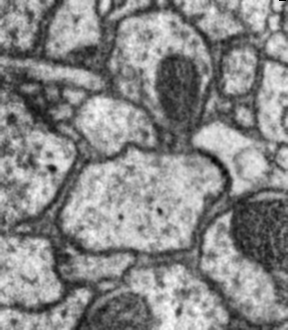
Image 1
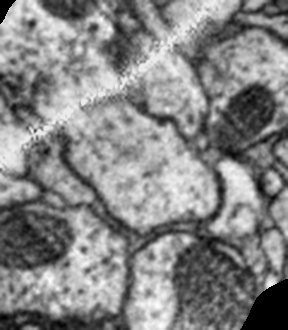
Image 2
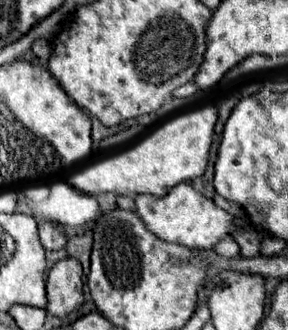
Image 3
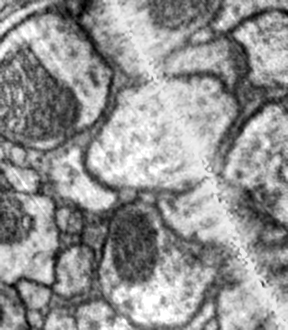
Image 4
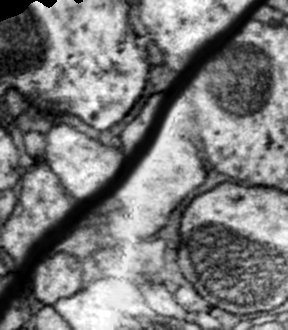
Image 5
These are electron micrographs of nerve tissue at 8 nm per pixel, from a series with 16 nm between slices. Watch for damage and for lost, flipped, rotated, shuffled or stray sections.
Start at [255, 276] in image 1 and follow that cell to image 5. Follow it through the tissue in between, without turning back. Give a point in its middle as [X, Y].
[243, 246]

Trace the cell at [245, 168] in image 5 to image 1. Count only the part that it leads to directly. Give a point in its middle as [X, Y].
[163, 320]

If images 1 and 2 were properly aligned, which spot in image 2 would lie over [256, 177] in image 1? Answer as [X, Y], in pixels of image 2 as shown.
[237, 233]

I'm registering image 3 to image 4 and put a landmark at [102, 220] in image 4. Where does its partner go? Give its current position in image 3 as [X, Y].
[85, 230]

